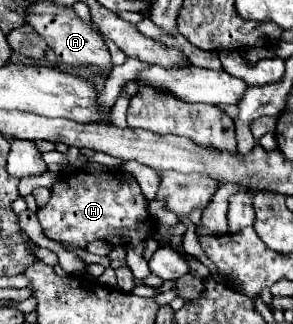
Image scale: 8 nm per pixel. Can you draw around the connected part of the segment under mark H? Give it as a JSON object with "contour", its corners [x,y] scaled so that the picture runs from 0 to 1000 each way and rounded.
{"contour":[[[290,525],[215,537],[174,580],[174,617],[126,654],[147,722],[215,759],[297,765],[317,741],[358,741],[386,759],[433,759],[454,735],[495,741],[529,704],[468,556],[447,537],[379,525],[345,543]]]}

